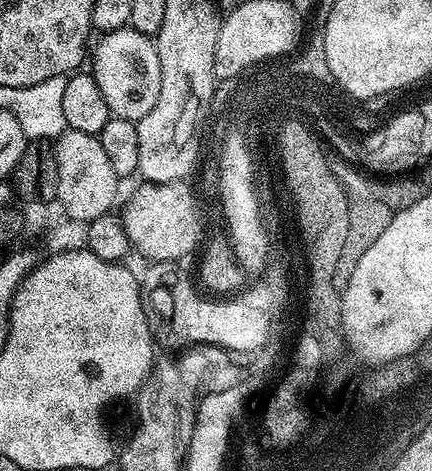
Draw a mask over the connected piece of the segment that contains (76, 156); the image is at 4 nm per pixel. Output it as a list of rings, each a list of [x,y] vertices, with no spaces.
[[[67,129],[55,139],[53,146],[55,146],[52,148],[54,168],[58,172],[58,180],[54,183],[54,194],[63,204],[66,214],[70,218],[89,223],[98,216],[109,213],[114,208],[112,206],[118,194],[120,179],[111,167],[99,137]]]

